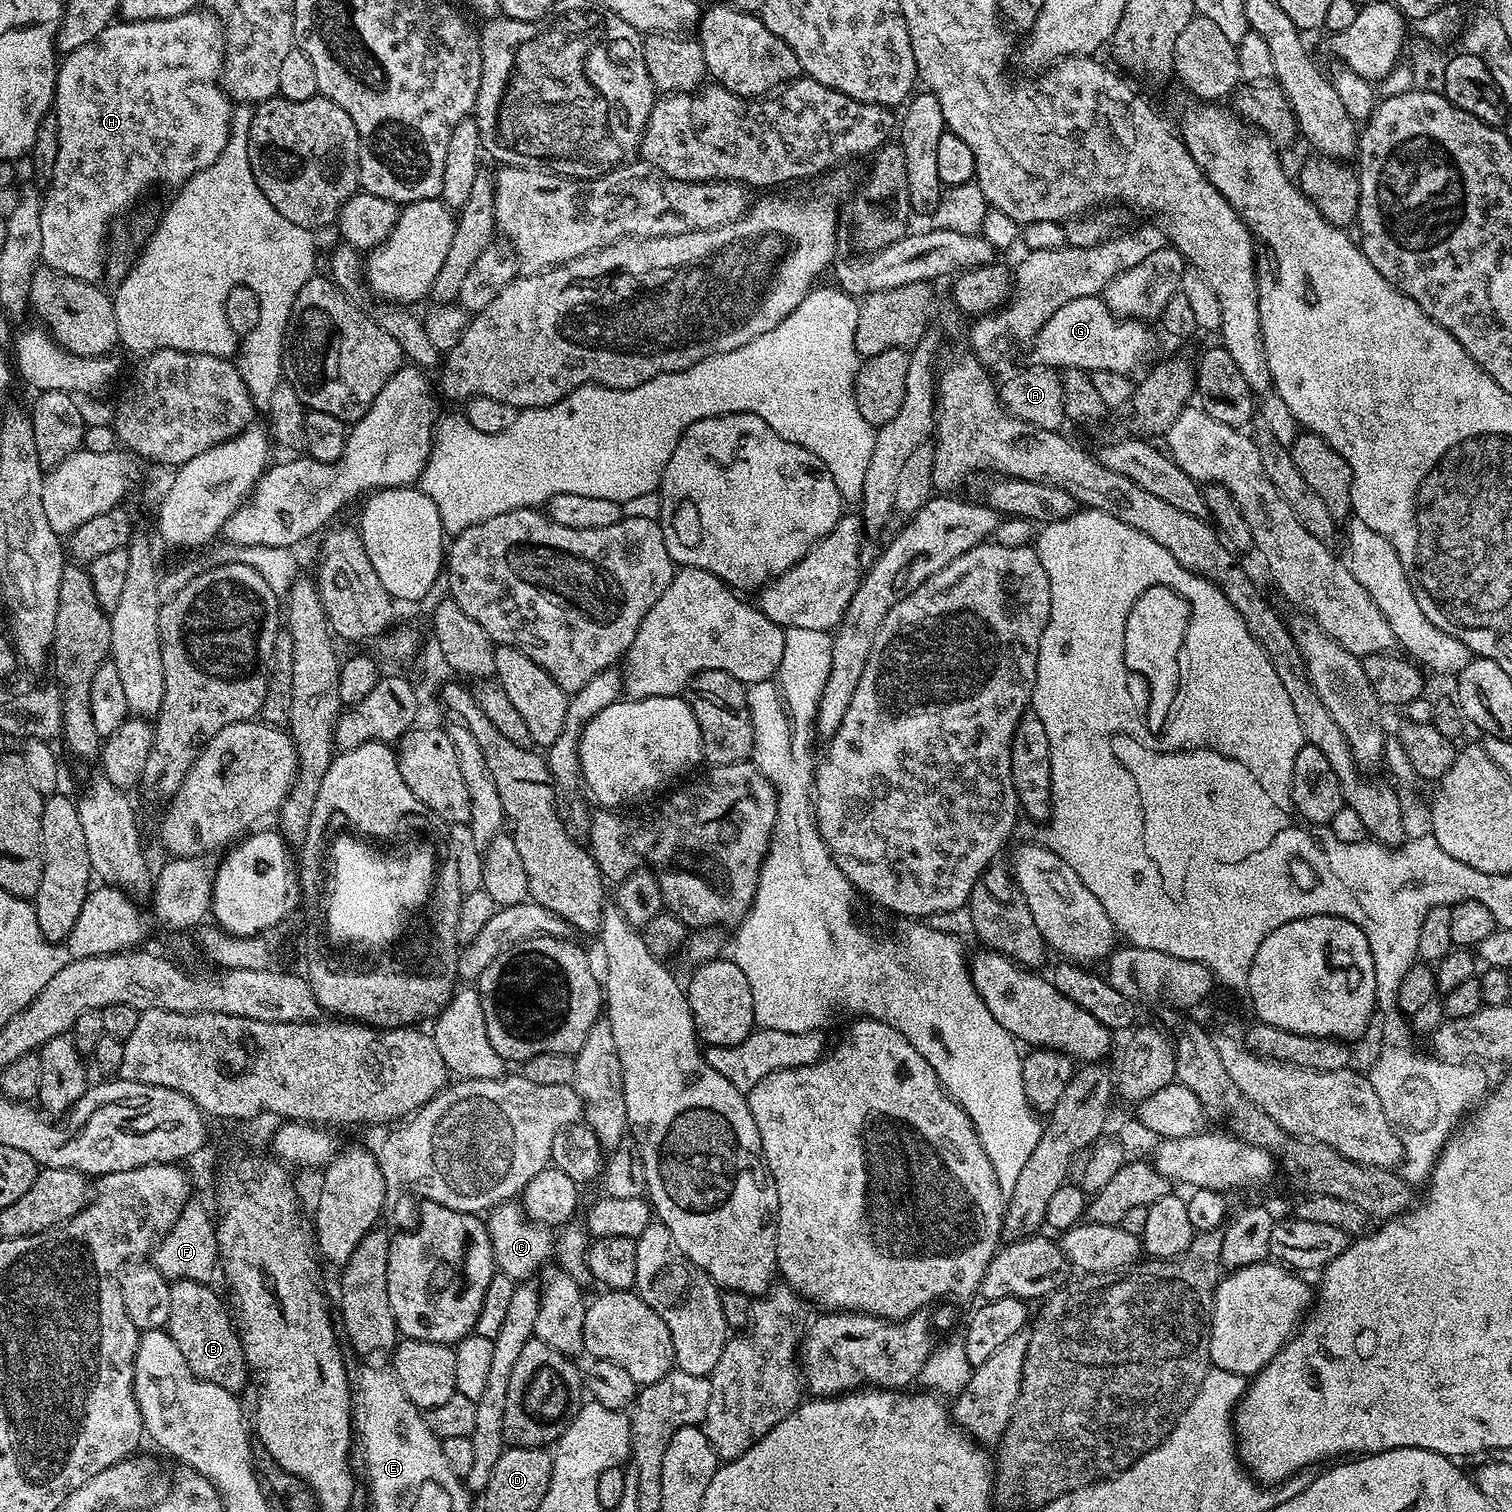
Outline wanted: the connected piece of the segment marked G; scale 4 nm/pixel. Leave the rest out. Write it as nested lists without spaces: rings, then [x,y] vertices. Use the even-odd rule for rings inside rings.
[[[1100,296],[1074,298],[1074,302],[1055,311],[1030,349],[1036,359],[1033,361],[1041,368],[1080,368],[1089,374],[1106,370],[1128,376],[1152,352],[1152,336],[1148,328],[1147,323],[1117,316]]]

